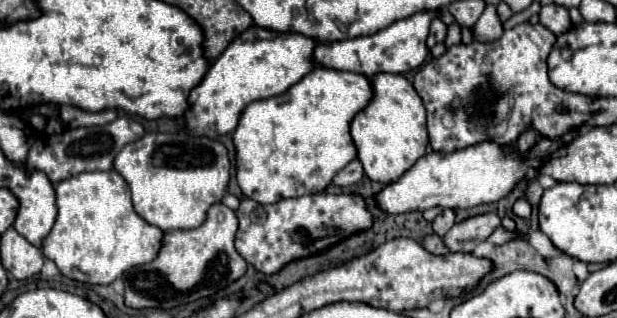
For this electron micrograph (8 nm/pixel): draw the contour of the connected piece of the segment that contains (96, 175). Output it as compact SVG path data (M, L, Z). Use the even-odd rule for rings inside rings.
M81 172L59 182L55 192L59 214L41 250L57 264L63 276L89 284L111 284L129 268L147 264L159 254L165 232L135 212L129 184L119 172Z

